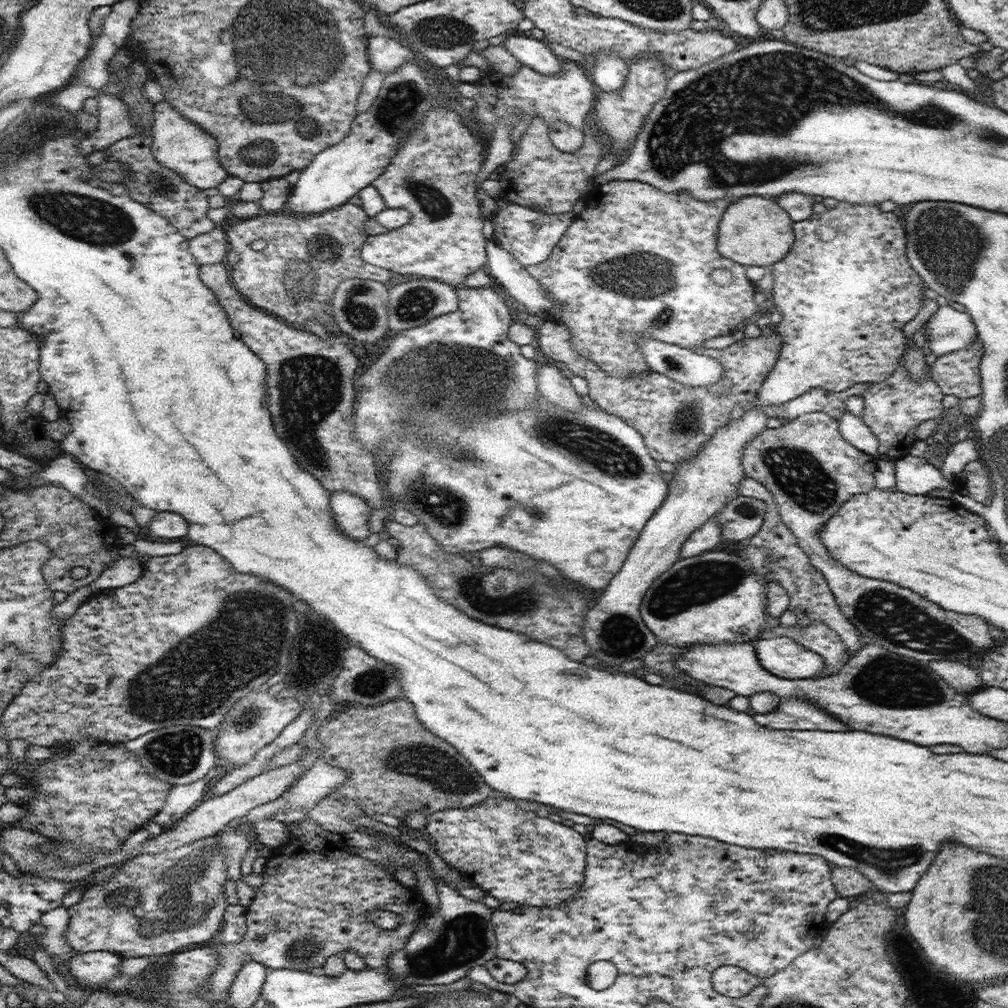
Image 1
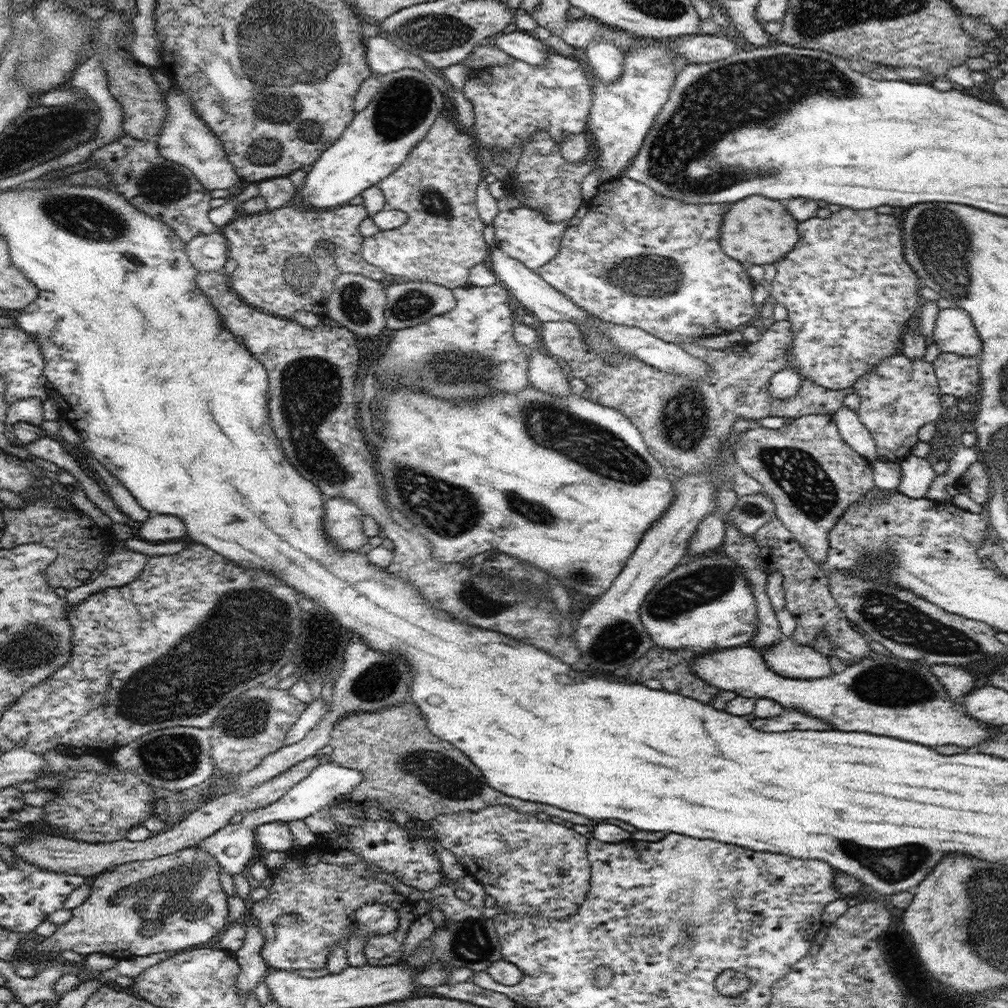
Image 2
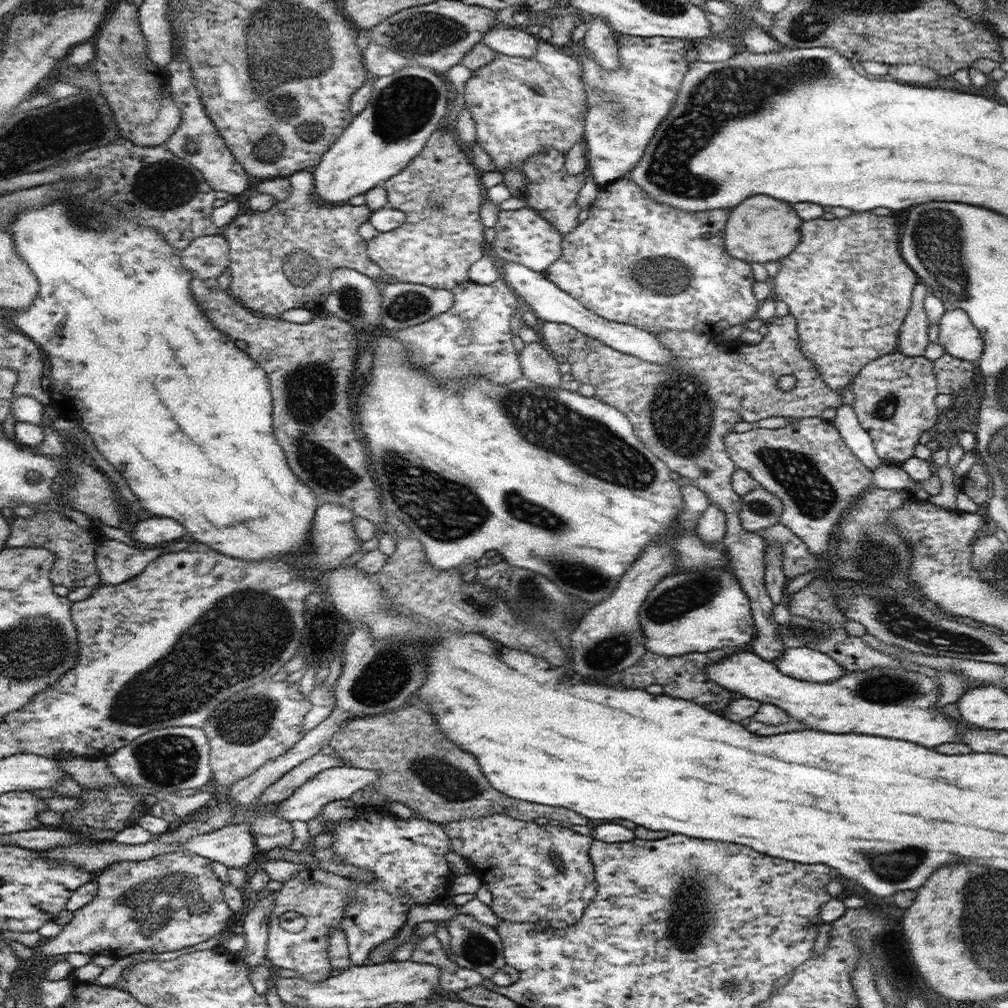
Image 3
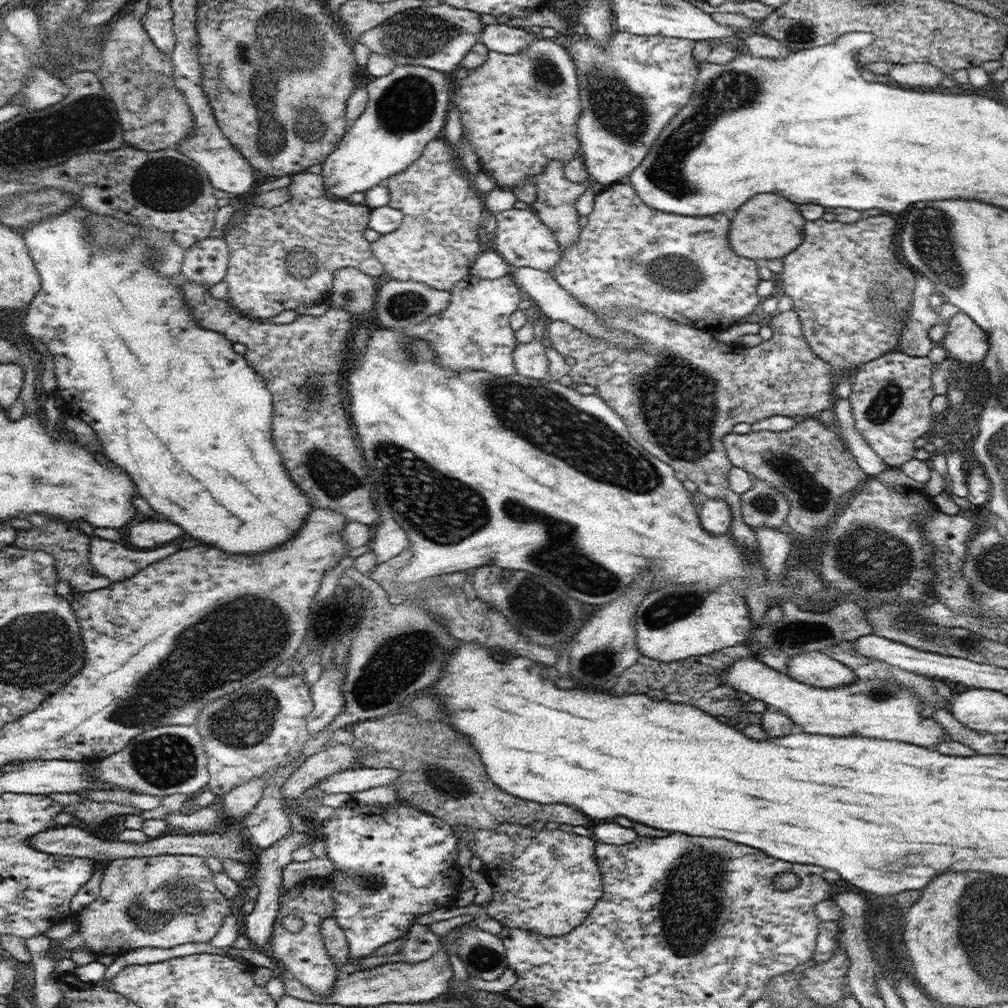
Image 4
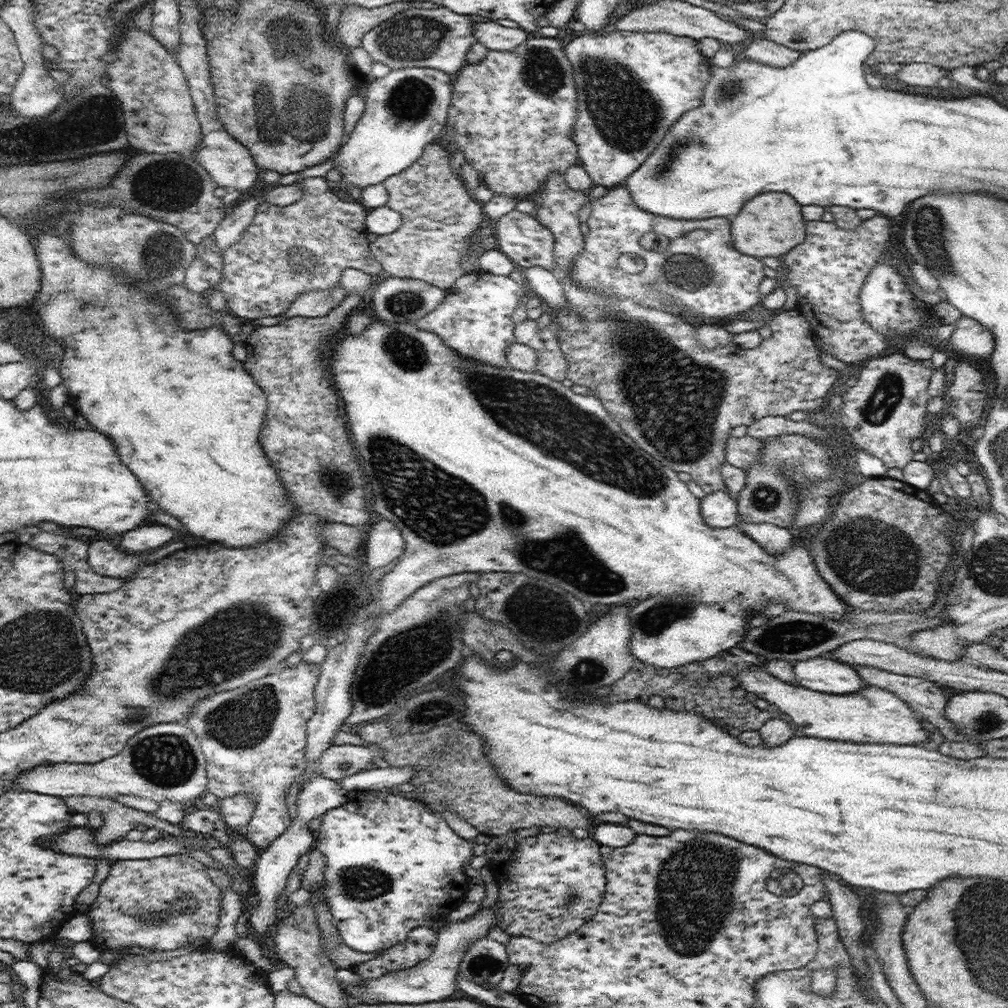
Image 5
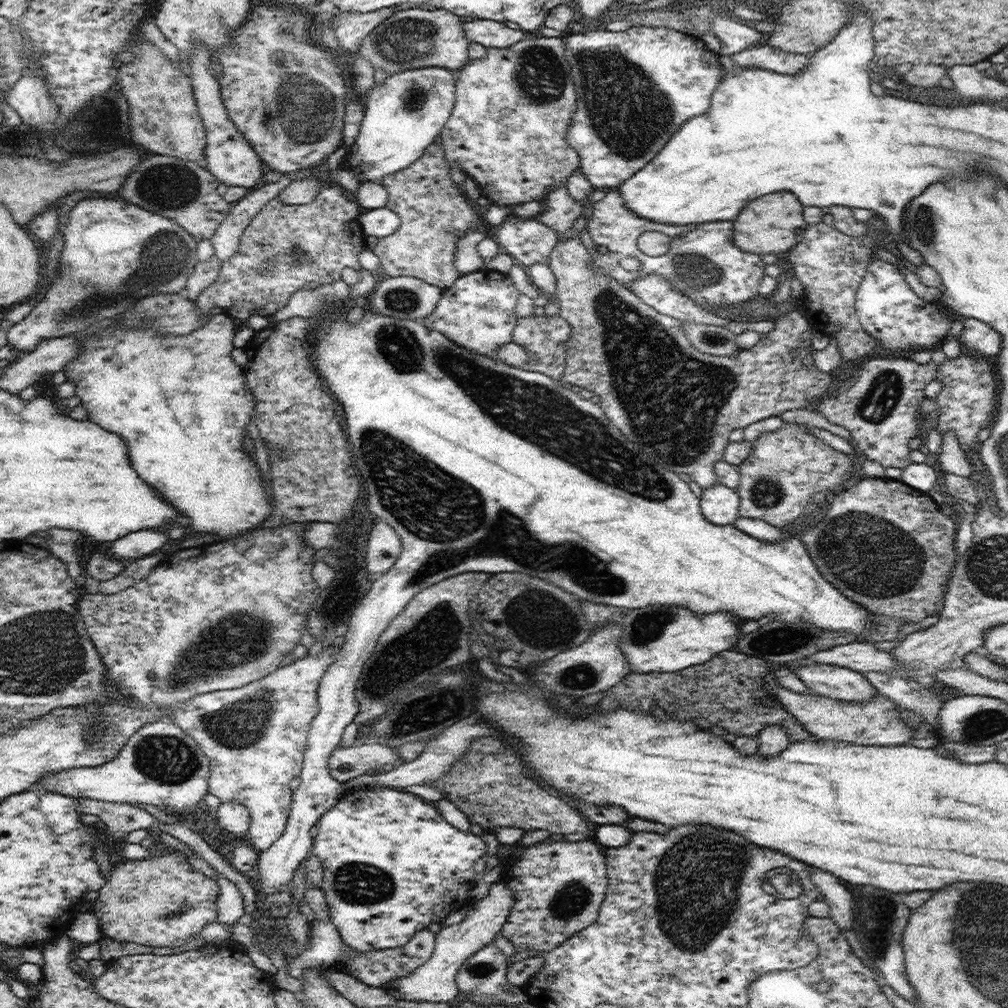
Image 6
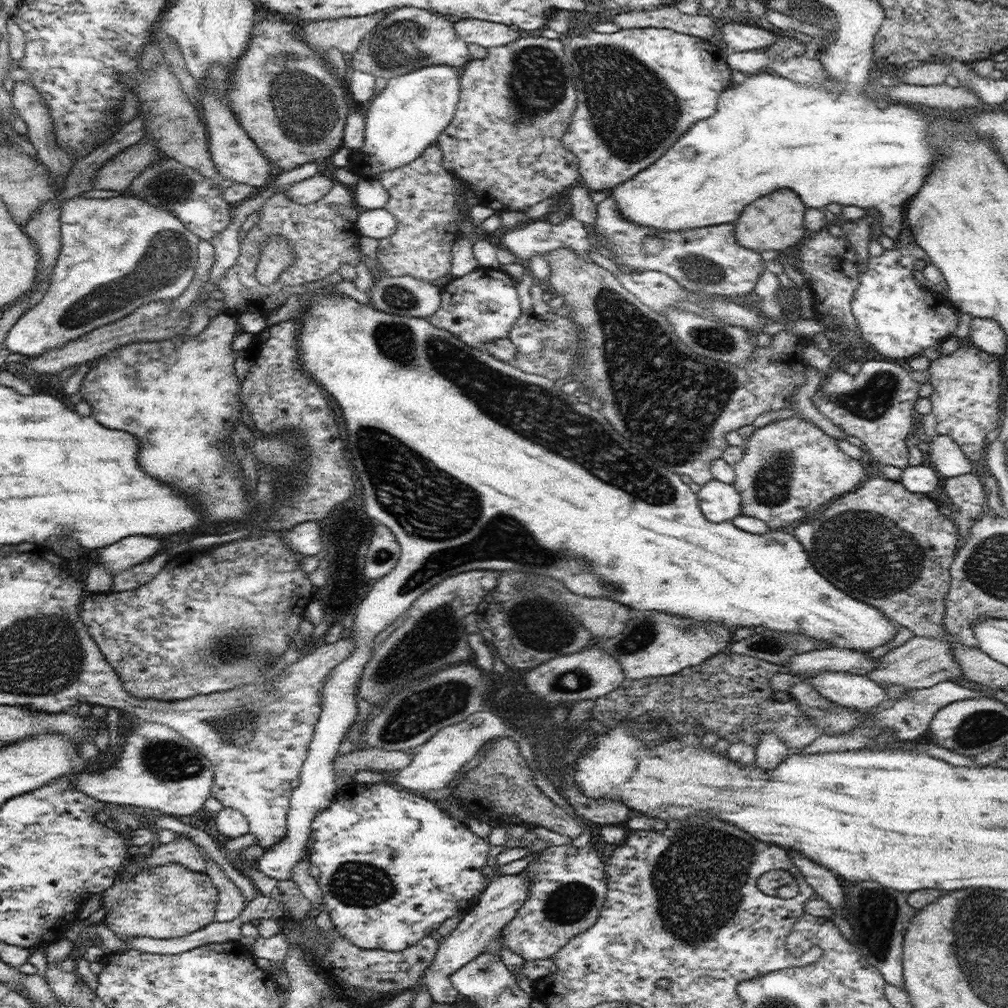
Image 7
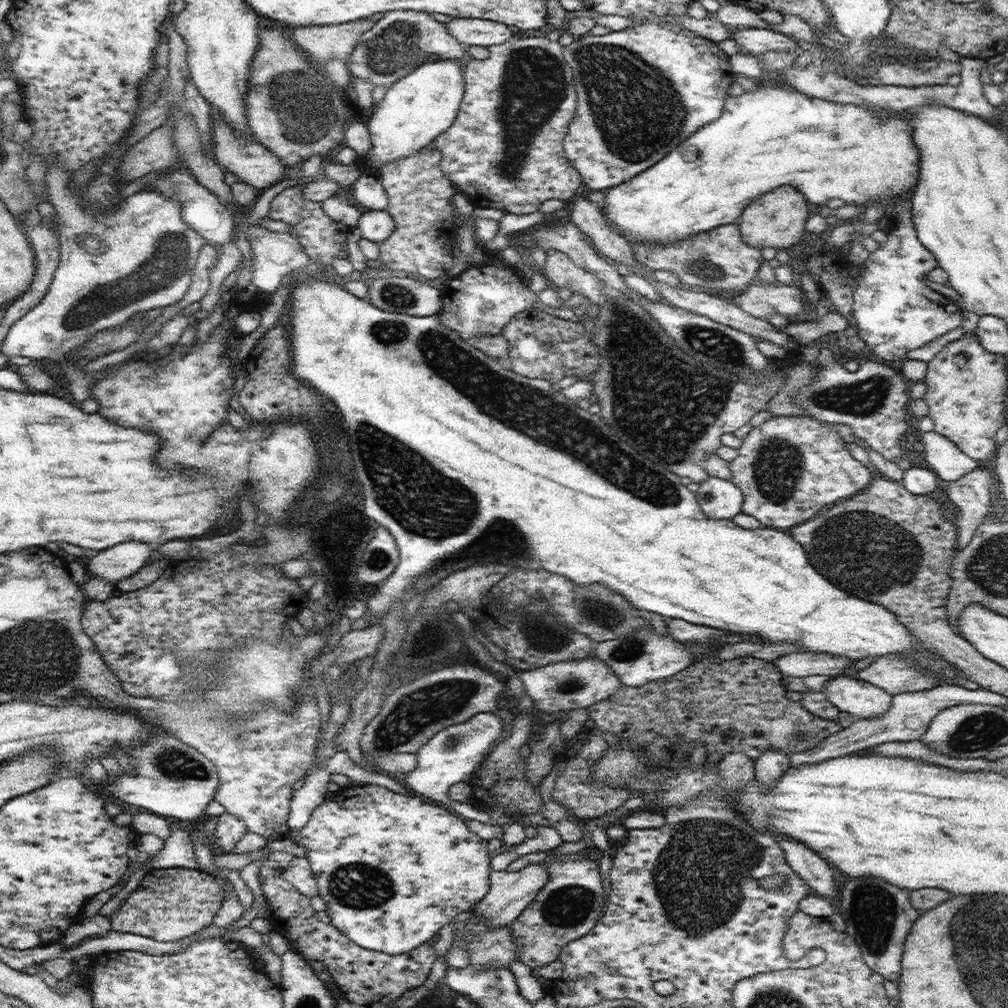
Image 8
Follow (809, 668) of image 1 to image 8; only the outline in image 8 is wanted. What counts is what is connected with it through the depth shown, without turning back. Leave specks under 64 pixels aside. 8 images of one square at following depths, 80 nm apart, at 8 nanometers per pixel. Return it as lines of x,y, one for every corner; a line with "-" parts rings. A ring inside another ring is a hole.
852,674
831,677
822,692
840,711
862,718
884,716
893,699
883,688
858,680

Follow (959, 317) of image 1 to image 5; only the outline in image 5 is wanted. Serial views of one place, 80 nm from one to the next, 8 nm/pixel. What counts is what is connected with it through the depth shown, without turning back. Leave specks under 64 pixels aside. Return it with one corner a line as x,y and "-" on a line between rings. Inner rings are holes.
964,315
954,325
956,326
954,332
948,339
953,355
956,357
975,356
977,358
991,356
996,343
994,335
985,326

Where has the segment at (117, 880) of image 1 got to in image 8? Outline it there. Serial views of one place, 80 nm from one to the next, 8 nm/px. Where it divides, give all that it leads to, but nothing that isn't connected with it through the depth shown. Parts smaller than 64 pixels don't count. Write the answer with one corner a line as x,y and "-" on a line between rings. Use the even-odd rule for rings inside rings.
189,868
152,869
111,918
111,930
141,934
160,942
174,942
213,923
225,899
223,888
207,872

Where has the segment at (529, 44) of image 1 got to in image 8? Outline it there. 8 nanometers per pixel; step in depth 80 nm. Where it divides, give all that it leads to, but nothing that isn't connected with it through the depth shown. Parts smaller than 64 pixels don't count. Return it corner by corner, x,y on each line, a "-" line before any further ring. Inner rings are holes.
454,18
446,24
446,29
462,46
469,47
488,48
496,44
504,44
506,40
516,36
504,23
480,18

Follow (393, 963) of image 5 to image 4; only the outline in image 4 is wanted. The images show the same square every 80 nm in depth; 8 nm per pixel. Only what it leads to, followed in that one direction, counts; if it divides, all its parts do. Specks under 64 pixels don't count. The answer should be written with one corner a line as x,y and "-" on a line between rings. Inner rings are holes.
414,924
409,928
406,942
397,950
402,954
402,960
410,964
416,964
428,960
441,947
441,937
430,931
428,926

